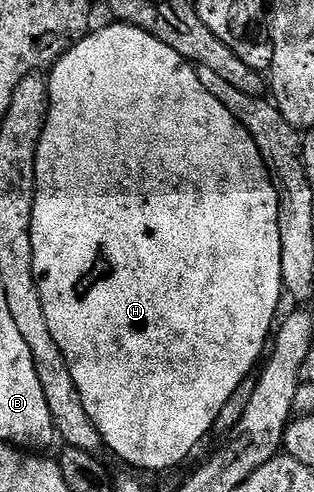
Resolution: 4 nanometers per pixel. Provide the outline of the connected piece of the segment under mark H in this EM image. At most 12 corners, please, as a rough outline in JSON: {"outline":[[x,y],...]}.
{"outline":[[158,37],[51,68],[34,277],[105,448],[176,467],[282,281],[250,133]]}

